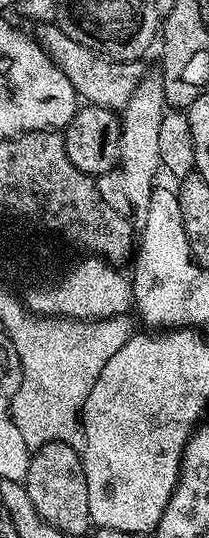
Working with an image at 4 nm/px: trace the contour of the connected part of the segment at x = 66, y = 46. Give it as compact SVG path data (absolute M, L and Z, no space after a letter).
M43 23L36 29L39 30L34 30L35 40L51 56L53 63L65 71L69 83L73 83L76 93L84 102L116 111L126 109L133 91L137 91L145 76L142 60L114 61L112 57L94 53L89 47L81 47L81 43L73 43L73 39L69 39L69 35L65 35L57 23Z

